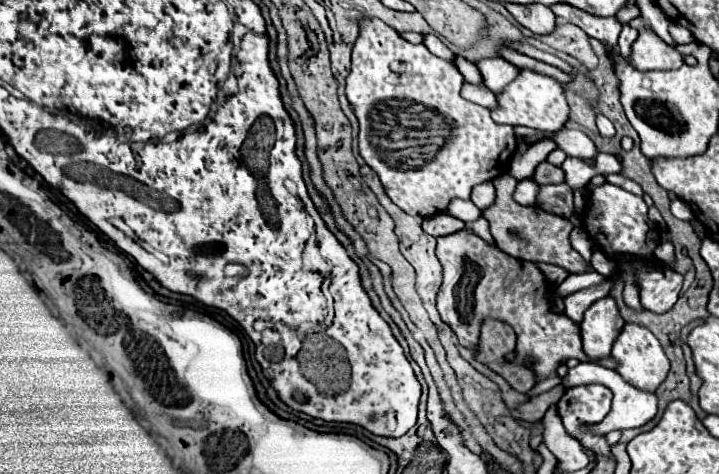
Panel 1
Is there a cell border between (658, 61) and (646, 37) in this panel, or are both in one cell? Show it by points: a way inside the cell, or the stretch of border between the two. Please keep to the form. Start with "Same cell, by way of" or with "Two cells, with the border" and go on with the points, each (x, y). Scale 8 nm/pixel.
Same cell, by way of (655, 49)

